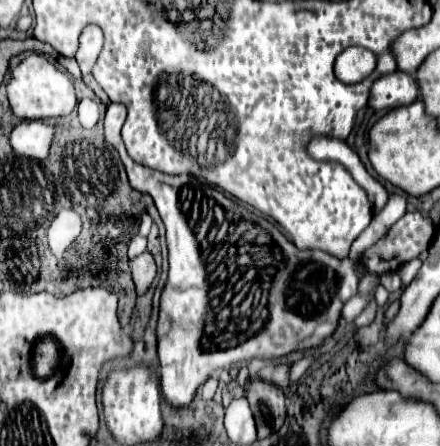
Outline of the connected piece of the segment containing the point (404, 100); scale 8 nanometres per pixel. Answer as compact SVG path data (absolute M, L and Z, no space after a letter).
M395 71L391 75L379 77L369 95L369 107L379 109L395 109L413 103L419 97L419 85L413 75Z

